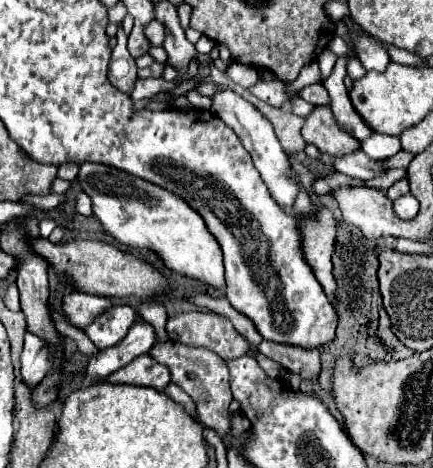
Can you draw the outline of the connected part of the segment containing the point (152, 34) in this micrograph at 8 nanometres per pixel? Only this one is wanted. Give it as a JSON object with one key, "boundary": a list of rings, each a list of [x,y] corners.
{"boundary":[[[152,20],[148,26],[146,26],[146,38],[150,40],[152,46],[162,46],[164,44],[164,38],[166,38],[166,26],[158,20]]]}

